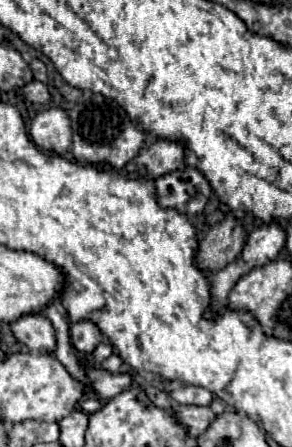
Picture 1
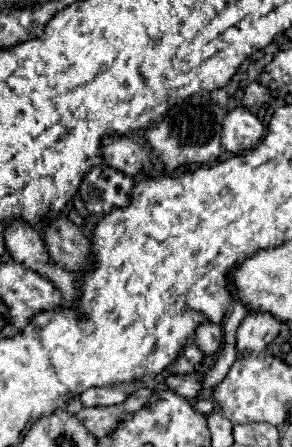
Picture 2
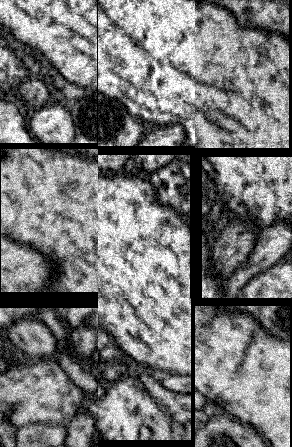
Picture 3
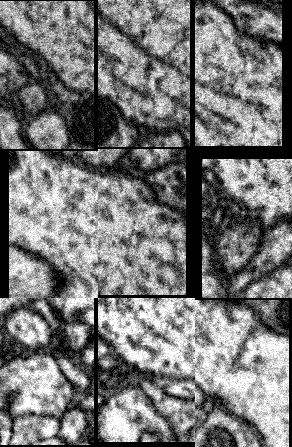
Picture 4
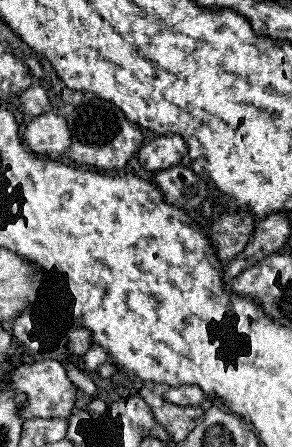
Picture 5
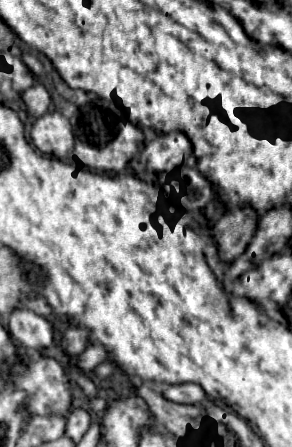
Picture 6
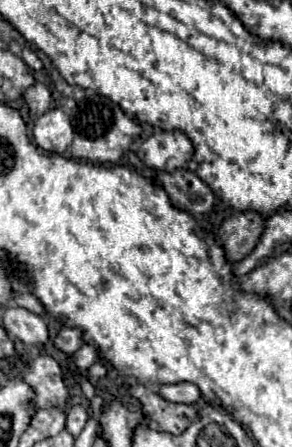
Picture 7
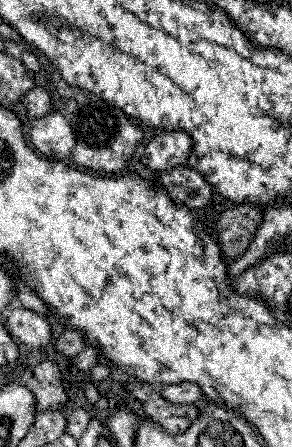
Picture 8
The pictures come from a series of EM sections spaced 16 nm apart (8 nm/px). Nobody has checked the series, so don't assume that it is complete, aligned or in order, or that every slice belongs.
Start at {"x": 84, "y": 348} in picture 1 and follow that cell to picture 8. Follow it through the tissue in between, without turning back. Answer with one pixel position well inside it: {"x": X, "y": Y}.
{"x": 71, "y": 343}

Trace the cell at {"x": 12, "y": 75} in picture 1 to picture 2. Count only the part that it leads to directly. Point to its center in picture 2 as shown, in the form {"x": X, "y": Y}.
{"x": 285, "y": 73}

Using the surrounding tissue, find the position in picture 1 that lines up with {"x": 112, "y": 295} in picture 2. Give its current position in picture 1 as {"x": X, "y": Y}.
{"x": 181, "y": 293}

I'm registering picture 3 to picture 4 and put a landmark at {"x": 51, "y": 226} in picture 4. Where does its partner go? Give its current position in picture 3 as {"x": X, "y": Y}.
{"x": 43, "y": 217}

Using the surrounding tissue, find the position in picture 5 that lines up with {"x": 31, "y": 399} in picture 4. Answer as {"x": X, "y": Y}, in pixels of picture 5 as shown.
{"x": 38, "y": 403}

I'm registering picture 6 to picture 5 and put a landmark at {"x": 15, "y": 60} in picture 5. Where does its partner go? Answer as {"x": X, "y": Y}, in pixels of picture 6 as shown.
{"x": 13, "y": 58}

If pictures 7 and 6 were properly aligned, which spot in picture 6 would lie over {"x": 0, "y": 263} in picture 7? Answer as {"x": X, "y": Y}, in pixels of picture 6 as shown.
{"x": 7, "y": 263}

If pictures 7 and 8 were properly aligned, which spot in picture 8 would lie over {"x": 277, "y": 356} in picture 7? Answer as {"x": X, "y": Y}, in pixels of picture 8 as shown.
{"x": 277, "y": 355}

